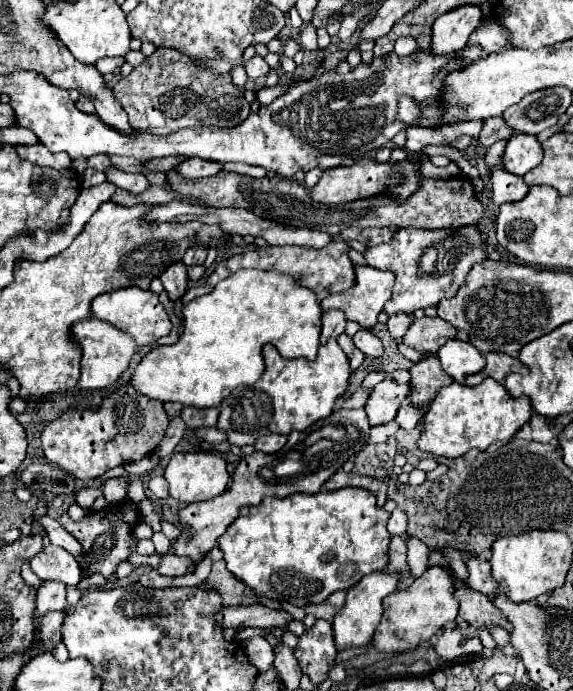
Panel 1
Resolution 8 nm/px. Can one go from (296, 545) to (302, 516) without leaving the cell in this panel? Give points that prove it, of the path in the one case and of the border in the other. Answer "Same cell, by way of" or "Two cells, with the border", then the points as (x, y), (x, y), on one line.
Same cell, by way of (295, 530)

